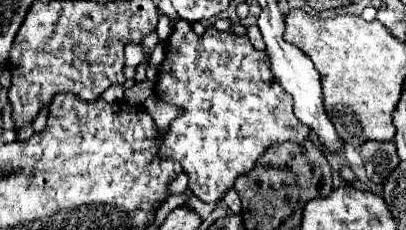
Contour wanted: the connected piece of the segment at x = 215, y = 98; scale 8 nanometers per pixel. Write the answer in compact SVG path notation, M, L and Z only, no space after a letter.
M179 20L167 40L167 54L159 66L155 94L163 102L171 102L179 108L179 116L171 122L167 134L163 136L159 156L173 158L183 166L189 176L191 192L203 202L217 202L223 198L225 190L233 186L235 178L249 172L261 152L277 140L299 142L309 136L309 128L301 124L293 112L293 100L275 84L271 76L267 54L251 46L247 36L237 36L233 32L219 32L217 28L207 28L203 36L197 36L187 20Z

